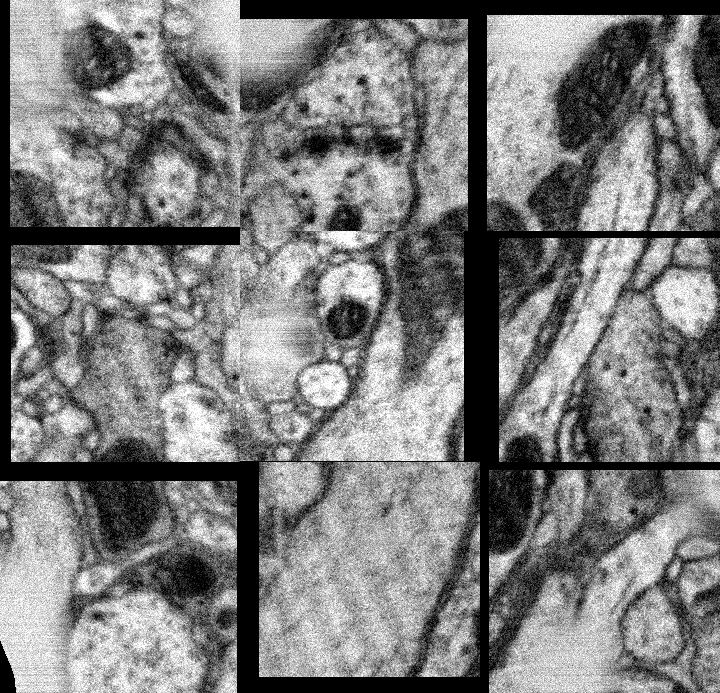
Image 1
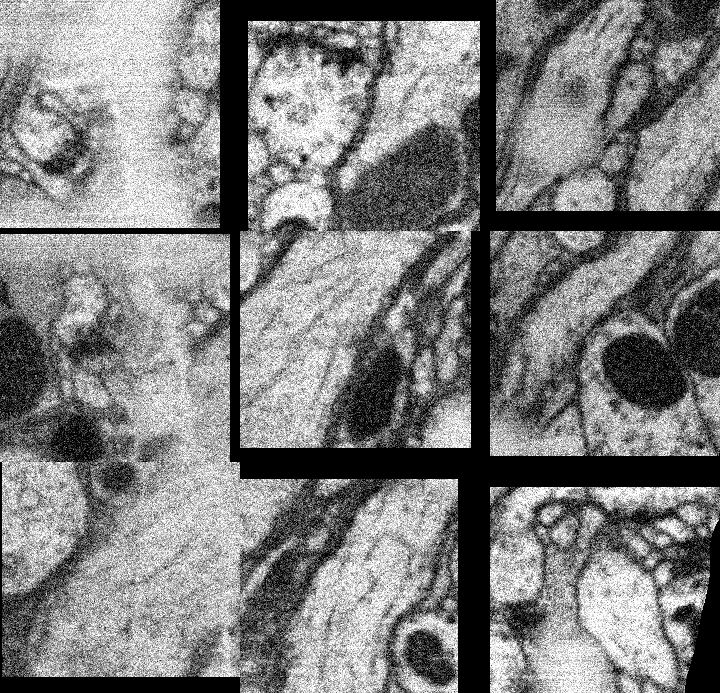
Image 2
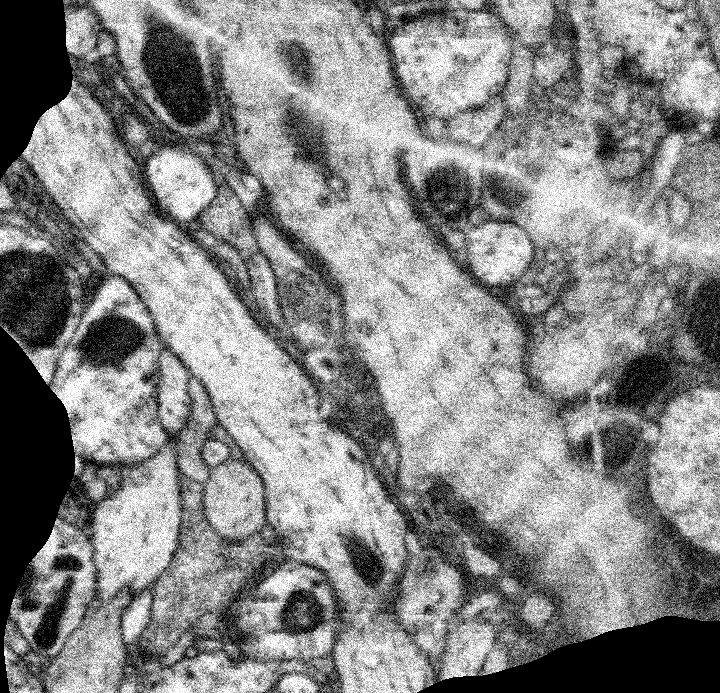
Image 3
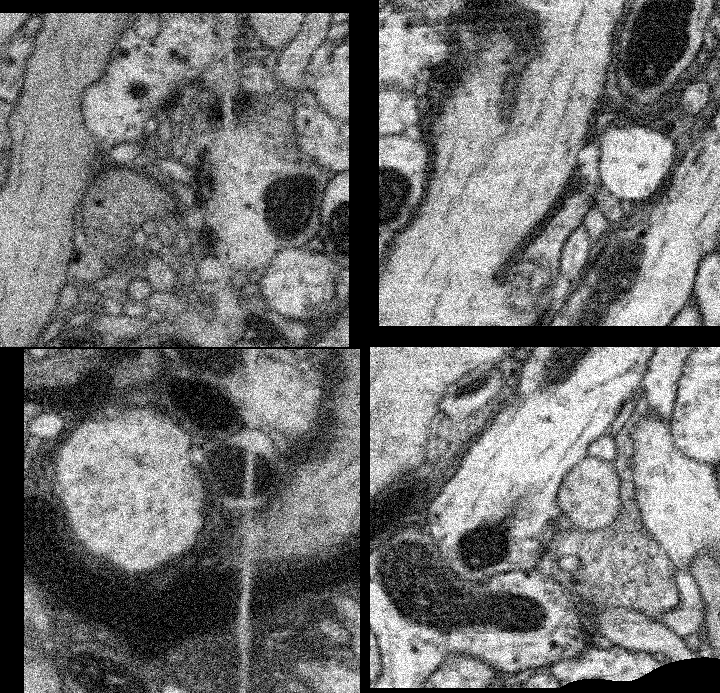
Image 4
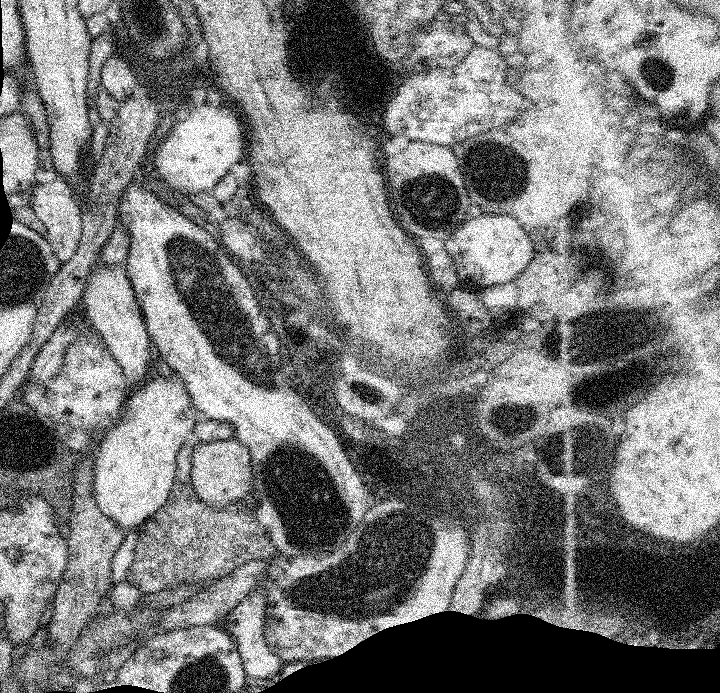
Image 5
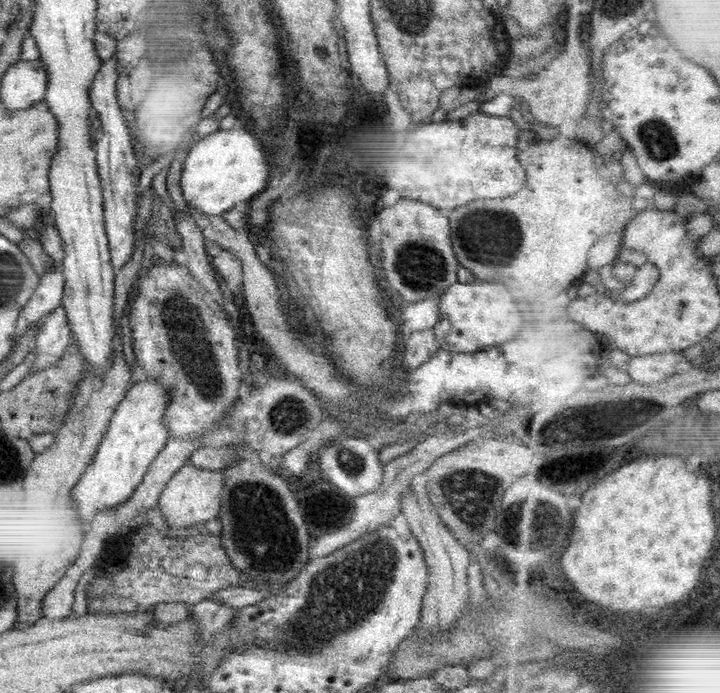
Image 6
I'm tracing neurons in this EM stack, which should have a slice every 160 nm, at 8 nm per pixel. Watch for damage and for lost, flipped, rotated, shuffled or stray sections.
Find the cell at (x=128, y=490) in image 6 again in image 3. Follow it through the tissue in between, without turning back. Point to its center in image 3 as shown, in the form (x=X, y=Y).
(x=135, y=530)

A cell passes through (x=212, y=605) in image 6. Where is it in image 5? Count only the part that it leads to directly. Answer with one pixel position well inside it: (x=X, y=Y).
(x=244, y=621)

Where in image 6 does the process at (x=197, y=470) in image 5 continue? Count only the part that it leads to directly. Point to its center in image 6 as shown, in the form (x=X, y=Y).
(x=191, y=495)

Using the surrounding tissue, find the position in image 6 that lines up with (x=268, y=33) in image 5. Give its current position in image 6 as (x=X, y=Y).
(x=279, y=79)

